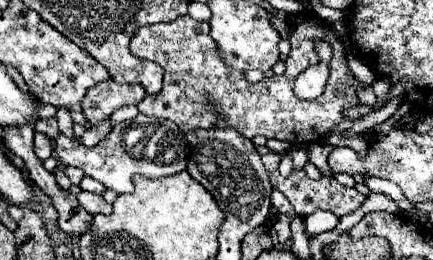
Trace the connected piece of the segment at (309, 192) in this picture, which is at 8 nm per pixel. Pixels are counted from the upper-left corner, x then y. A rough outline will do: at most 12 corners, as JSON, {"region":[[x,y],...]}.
{"region":[[257,146],[273,188],[285,194],[297,216],[357,210],[365,196],[355,188],[305,170],[277,172],[281,154]]}

